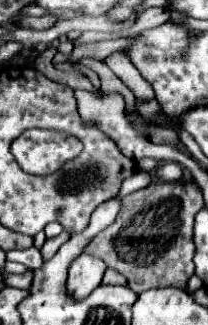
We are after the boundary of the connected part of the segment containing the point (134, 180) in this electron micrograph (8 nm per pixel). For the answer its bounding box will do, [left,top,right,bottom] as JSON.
[119,173,151,197]

